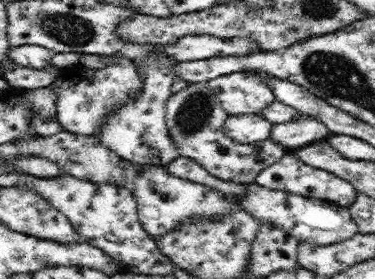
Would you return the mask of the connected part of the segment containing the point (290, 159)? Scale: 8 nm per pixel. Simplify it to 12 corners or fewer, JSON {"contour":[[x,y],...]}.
{"contour":[[287,152],[259,172],[270,190],[350,206],[357,190]]}

